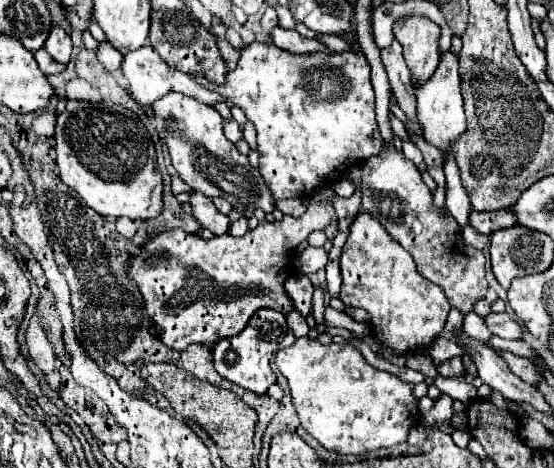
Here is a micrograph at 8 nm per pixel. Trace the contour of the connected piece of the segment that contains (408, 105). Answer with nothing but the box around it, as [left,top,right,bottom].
[381,41,419,125]

